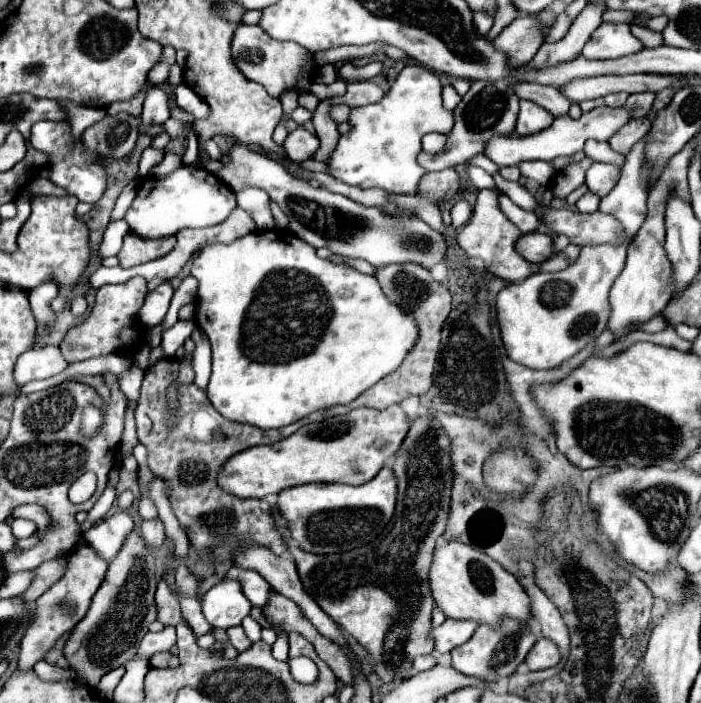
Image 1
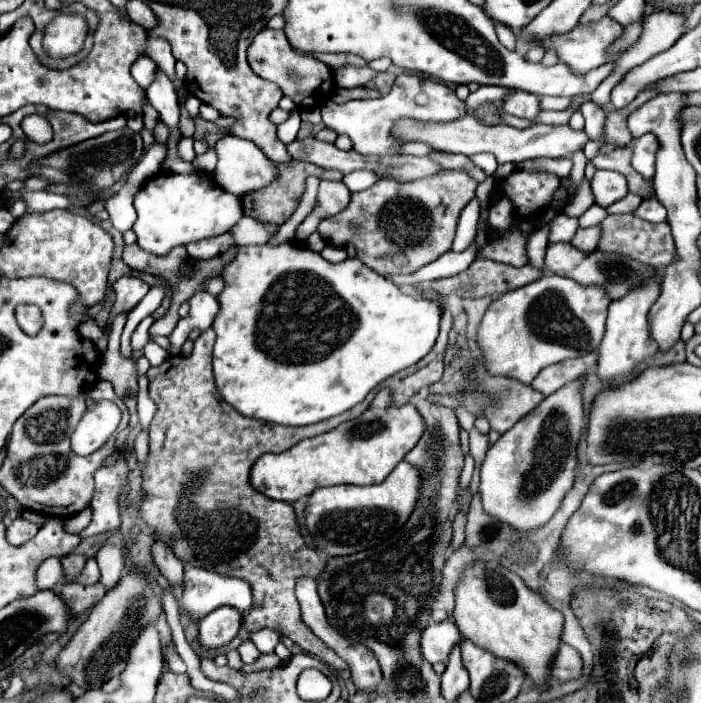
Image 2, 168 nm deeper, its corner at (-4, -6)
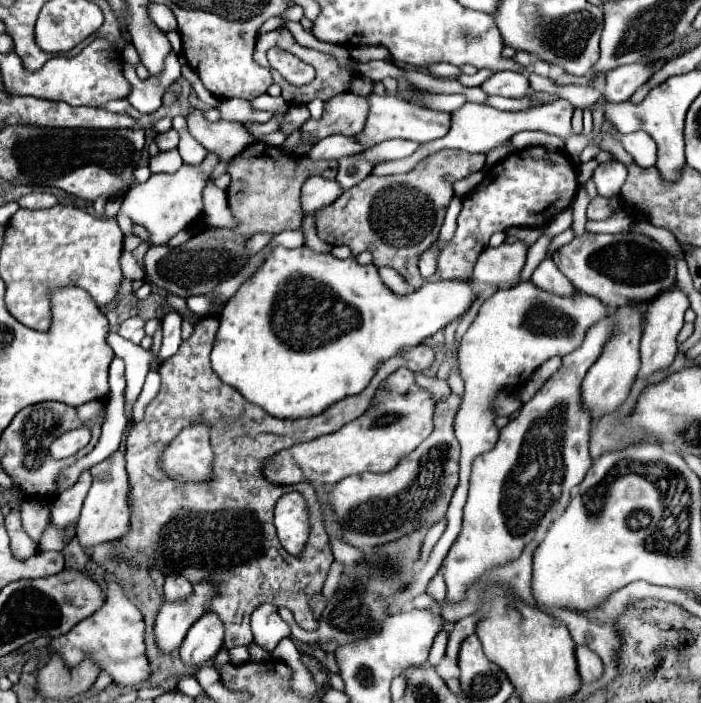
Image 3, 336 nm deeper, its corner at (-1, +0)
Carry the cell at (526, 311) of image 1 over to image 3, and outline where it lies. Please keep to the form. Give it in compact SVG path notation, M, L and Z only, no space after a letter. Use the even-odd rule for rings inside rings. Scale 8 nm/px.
M518 282L512 288L500 288L494 296L490 296L470 328L466 330L458 358L460 358L460 376L464 380L466 392L462 396L462 406L456 414L454 430L456 438L462 446L462 458L460 458L460 484L454 490L450 508L446 512L448 526L436 546L430 552L428 562L420 572L416 572L414 580L408 584L408 588L400 594L396 594L390 602L390 612L404 610L418 594L426 590L426 584L430 578L440 570L452 542L458 536L458 530L462 526L462 508L468 496L468 478L472 472L472 462L476 456L488 452L494 448L498 440L498 428L494 426L494 414L492 414L492 400L496 394L506 386L524 386L532 372L542 366L552 356L566 356L582 346L586 332L590 326L600 322L608 314L606 304L602 304L596 296L588 296L576 290L572 296L558 296L554 292L548 292L544 288L538 288L534 282Z

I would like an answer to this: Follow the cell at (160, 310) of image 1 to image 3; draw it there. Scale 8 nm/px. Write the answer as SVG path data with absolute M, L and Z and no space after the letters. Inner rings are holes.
M142 316L128 318L126 322L122 322L122 324L120 324L118 334L120 334L122 338L126 338L126 340L134 342L134 344L140 344L140 340L146 336L146 332L144 332L144 324L146 324L146 320L144 320Z

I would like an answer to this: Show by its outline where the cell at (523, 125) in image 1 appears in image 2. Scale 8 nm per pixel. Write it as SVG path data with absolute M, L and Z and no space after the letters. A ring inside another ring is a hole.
M511 88L509 100L503 100L503 110L513 116L519 116L519 118L535 120L535 116L539 114L539 98L529 92Z

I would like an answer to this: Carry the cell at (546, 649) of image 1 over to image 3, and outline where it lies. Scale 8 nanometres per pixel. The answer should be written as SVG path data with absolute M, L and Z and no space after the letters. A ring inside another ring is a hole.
M576 646L576 666L578 666L578 676L582 678L582 682L598 680L604 670L602 660L586 646Z

